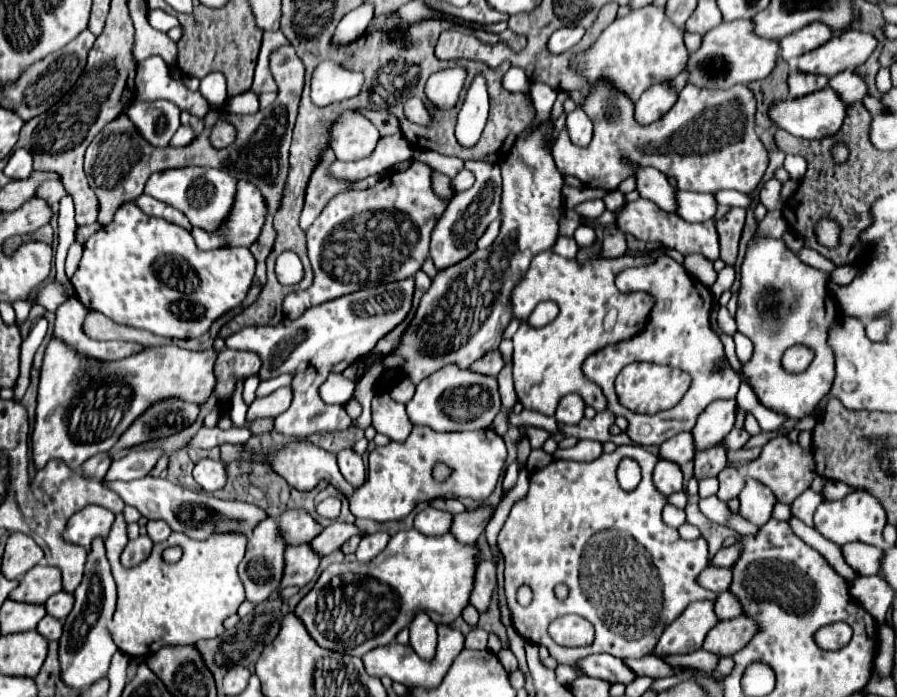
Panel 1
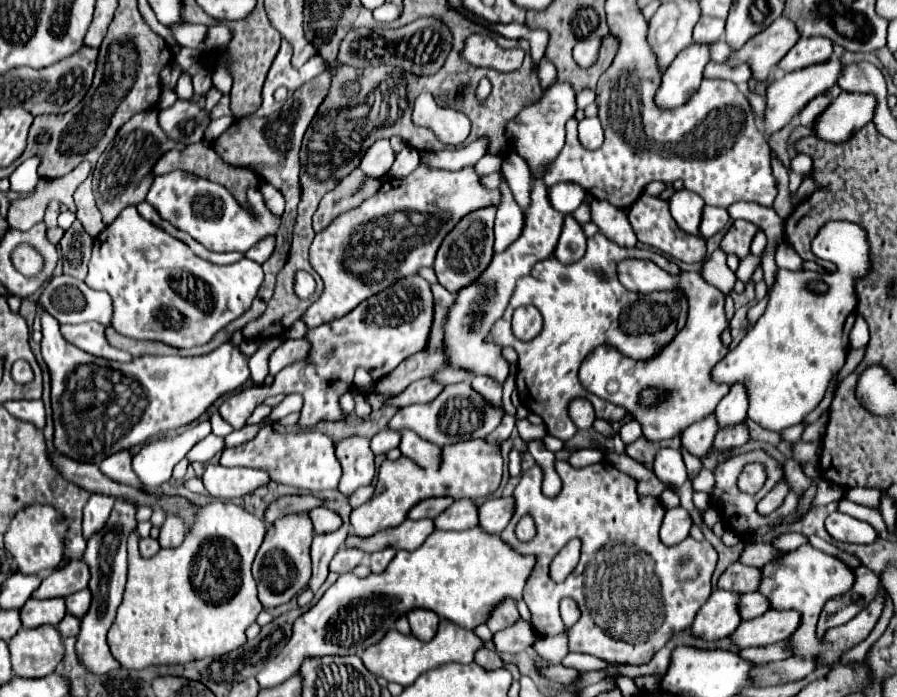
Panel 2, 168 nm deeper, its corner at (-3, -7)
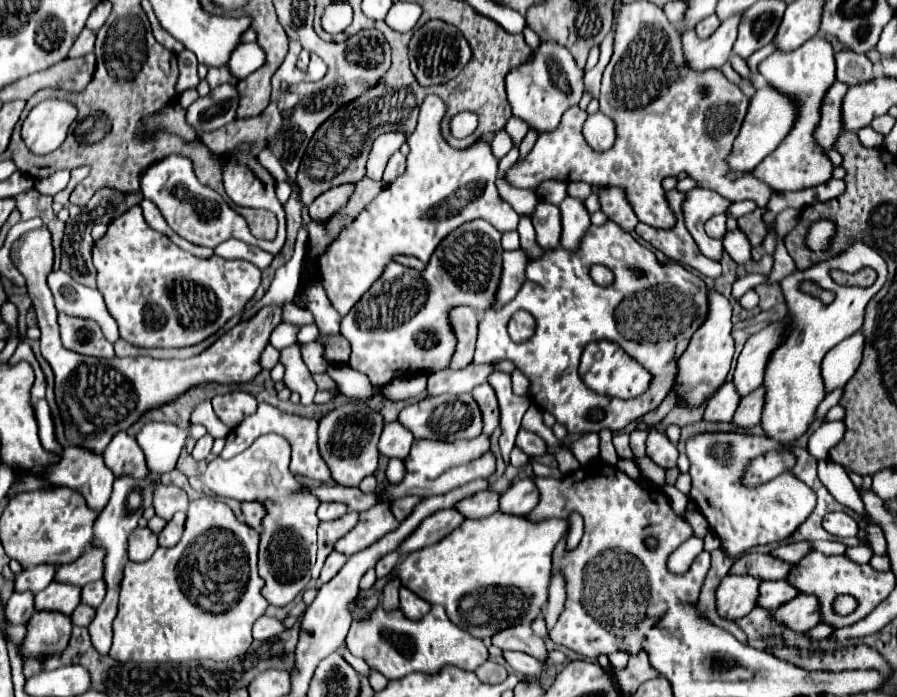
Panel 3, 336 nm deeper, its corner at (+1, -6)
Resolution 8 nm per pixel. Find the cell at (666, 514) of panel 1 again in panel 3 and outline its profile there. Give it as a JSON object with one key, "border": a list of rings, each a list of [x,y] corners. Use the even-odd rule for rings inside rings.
{"border":[[[665,485],[663,491],[667,493],[667,497],[669,497],[669,501],[671,501],[671,509],[675,511],[675,515],[677,515],[679,519],[685,519],[687,497],[683,497],[683,493],[679,493],[675,487],[669,487],[669,485]]]}

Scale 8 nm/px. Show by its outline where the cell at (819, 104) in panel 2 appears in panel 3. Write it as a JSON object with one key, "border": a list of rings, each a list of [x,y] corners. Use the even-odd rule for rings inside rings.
{"border":[[[835,81],[825,97],[823,97],[823,105],[821,105],[821,119],[819,125],[815,127],[815,141],[823,147],[823,149],[833,149],[835,137],[839,133],[843,133],[843,127],[839,125],[839,113],[841,113],[841,101],[843,101],[843,93],[847,91],[847,85]]]}

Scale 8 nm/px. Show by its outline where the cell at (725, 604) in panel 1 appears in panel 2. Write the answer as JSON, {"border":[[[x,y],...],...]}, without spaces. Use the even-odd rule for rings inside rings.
{"border":[[[751,592],[751,594],[741,594],[741,604],[739,604],[739,612],[743,620],[753,620],[761,614],[765,614],[769,610],[771,602],[767,602],[767,598],[763,598],[763,594]]]}

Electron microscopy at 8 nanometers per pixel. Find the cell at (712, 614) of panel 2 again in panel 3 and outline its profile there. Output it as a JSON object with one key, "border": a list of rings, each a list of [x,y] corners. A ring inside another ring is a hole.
{"border":[[[727,575],[721,585],[717,587],[717,613],[723,619],[737,621],[745,617],[757,601],[757,587],[759,579],[755,577],[741,577],[741,575]]]}

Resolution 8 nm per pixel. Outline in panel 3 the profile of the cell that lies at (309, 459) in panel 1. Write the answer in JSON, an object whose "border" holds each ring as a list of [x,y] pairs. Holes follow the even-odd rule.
{"border":[[[259,403],[259,409],[253,415],[249,415],[247,419],[243,419],[239,423],[239,427],[231,429],[231,433],[227,435],[225,449],[221,451],[219,457],[221,459],[231,459],[231,457],[243,453],[259,435],[265,435],[265,433],[277,433],[277,435],[281,435],[281,437],[285,437],[289,441],[289,445],[291,445],[291,463],[289,463],[289,469],[291,469],[293,475],[315,479],[315,481],[329,481],[331,479],[329,467],[323,461],[323,457],[319,455],[317,421],[315,419],[305,419],[305,417],[283,413],[283,411],[275,409],[275,407],[271,407],[269,403]]]}

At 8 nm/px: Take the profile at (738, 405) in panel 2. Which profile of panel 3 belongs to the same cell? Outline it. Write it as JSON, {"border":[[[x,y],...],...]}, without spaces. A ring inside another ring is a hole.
{"border":[[[783,321],[767,325],[763,331],[753,335],[745,343],[745,347],[737,359],[735,373],[733,373],[733,385],[739,393],[739,397],[747,397],[749,393],[753,393],[755,389],[761,387],[767,357],[771,355],[771,349],[775,349],[779,345],[783,325],[785,325]]]}

